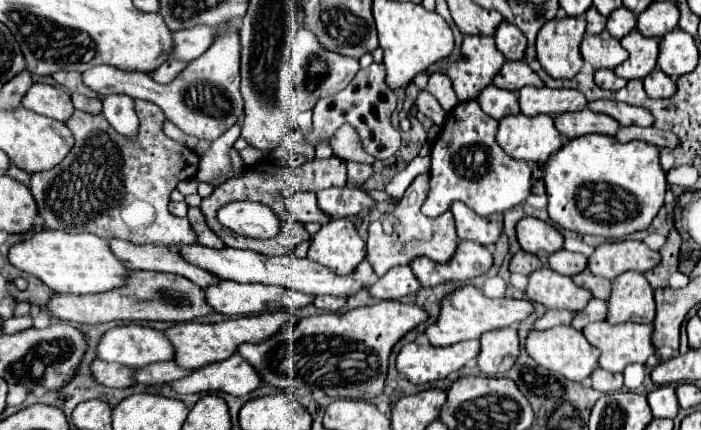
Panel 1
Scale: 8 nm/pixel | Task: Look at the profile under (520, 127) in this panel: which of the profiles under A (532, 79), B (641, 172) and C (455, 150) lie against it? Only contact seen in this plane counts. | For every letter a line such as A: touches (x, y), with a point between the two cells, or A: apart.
A: apart
B: touches (554, 151)
C: touches (503, 149)

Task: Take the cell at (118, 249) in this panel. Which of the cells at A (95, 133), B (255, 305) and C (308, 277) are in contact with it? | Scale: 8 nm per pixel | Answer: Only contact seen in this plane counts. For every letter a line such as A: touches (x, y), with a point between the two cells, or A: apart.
A: touches (140, 243)
B: touches (211, 283)
C: touches (195, 264)

